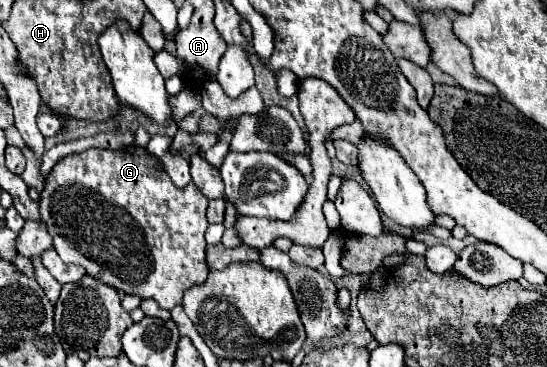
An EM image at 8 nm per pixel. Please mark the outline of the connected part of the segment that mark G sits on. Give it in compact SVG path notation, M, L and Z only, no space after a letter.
M130 145L130 147L122 147L122 149L86 149L78 155L66 155L62 157L50 171L50 175L46 177L46 185L40 193L40 219L42 223L46 225L40 225L40 223L32 223L32 221L26 221L24 227L20 229L18 237L16 237L16 249L20 255L24 257L36 257L36 255L42 255L46 249L52 247L52 239L54 239L54 249L56 253L60 255L60 259L64 263L72 263L72 265L80 265L86 269L88 275L96 277L98 281L106 283L106 285L112 285L114 289L126 293L126 295L138 295L140 299L154 299L162 309L172 309L176 305L182 303L182 297L184 297L184 291L188 287L194 287L194 285L200 285L204 283L204 279L208 277L210 269L208 269L208 263L206 263L206 241L204 241L204 233L206 233L206 227L208 227L208 221L206 221L206 207L208 207L208 199L200 193L200 189L190 183L188 187L184 189L178 189L172 185L172 181L168 179L166 171L162 169L162 163L160 159L156 159L154 155L150 155L144 147L138 147L138 145Z

